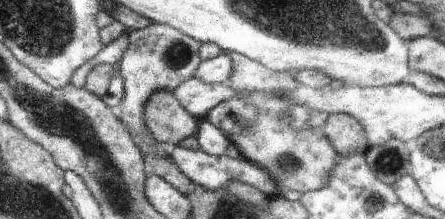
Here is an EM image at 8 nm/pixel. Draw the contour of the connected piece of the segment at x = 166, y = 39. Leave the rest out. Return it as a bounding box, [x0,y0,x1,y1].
[118,24,201,195]

